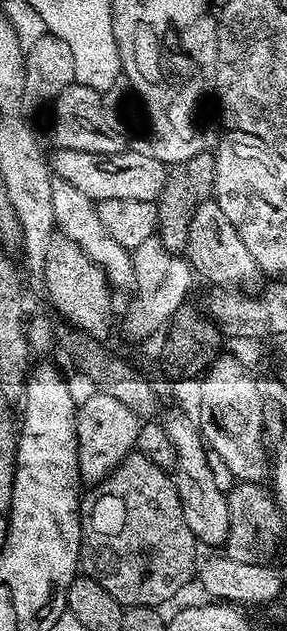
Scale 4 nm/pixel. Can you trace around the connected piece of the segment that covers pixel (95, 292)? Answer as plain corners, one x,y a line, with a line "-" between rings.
55,235
47,247
47,263
43,274
45,289
53,305
66,317
68,324
90,336
105,339
113,325
114,290
98,267
71,238

